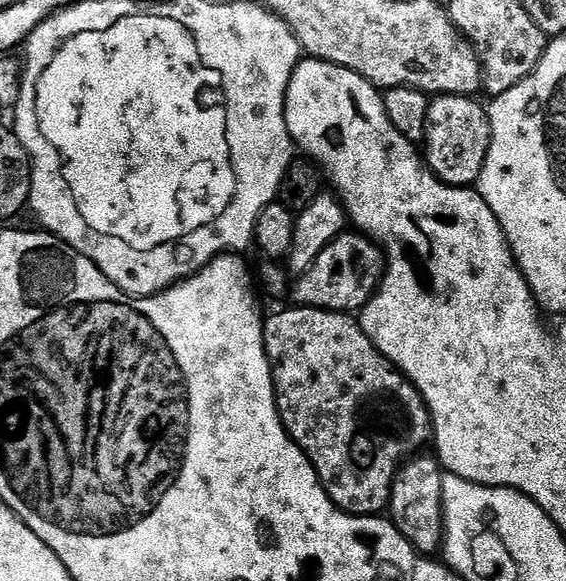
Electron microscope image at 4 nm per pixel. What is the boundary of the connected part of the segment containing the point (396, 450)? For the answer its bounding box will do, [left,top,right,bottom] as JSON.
[264,308,433,519]

